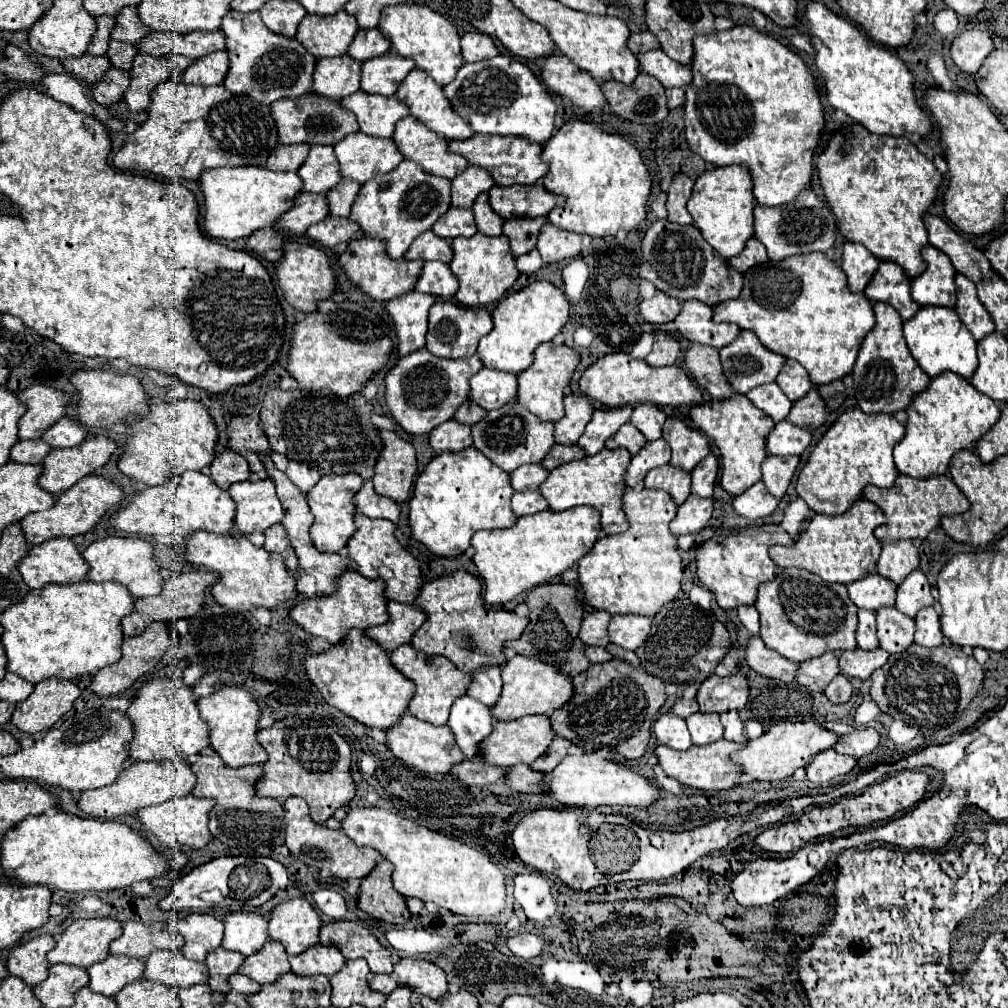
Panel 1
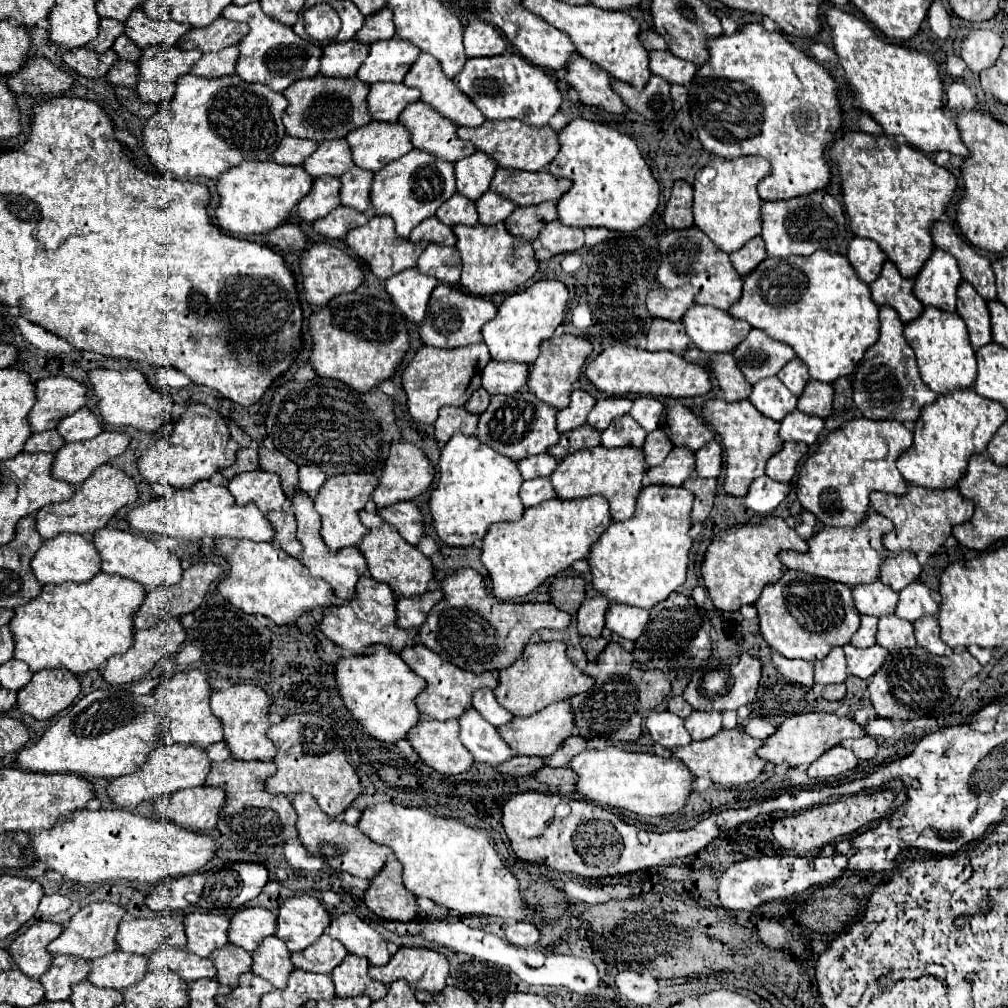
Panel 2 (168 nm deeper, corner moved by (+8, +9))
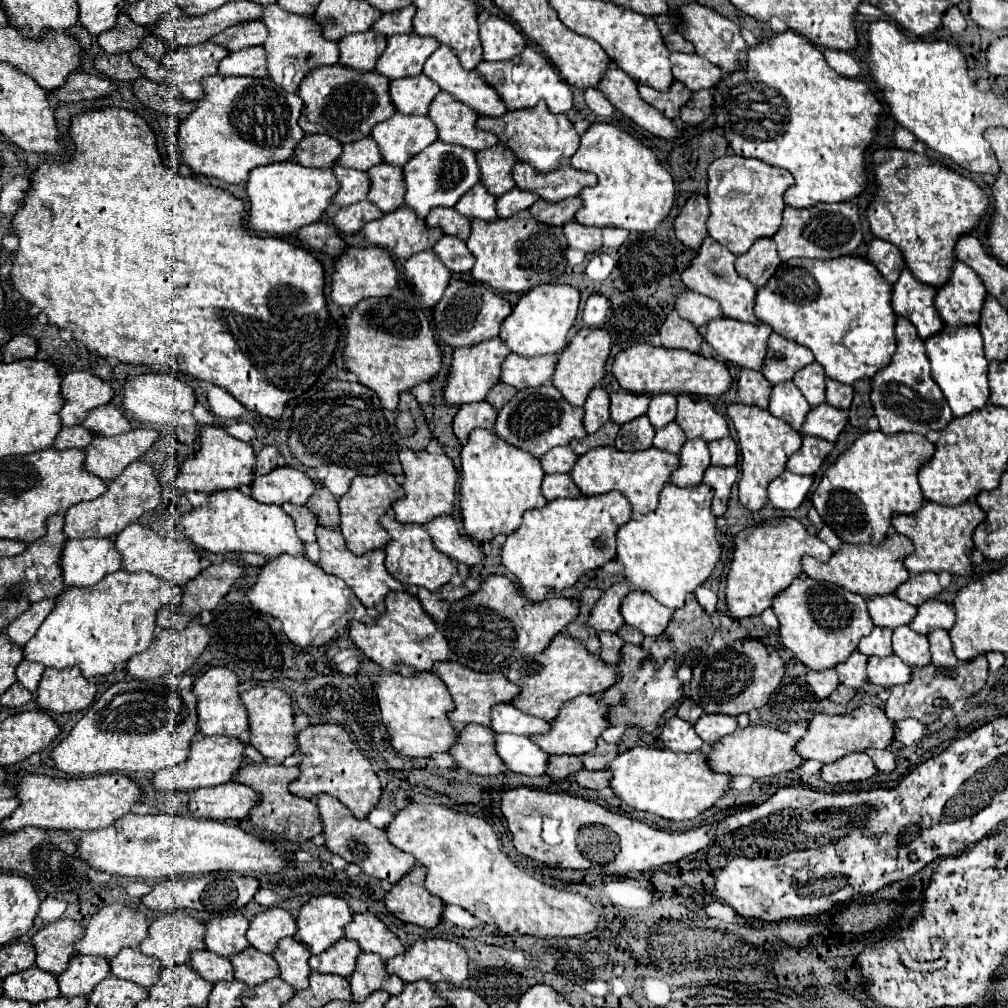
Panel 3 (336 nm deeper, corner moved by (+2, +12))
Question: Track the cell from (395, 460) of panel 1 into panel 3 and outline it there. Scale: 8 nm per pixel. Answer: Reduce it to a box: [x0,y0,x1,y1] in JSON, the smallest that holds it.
[393,448,459,524]

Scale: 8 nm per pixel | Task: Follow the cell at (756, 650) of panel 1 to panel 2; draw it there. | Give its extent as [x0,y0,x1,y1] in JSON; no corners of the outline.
[771,653,813,687]

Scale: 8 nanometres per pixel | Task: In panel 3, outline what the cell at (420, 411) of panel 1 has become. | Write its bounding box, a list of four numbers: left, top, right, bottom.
[443,338,511,404]

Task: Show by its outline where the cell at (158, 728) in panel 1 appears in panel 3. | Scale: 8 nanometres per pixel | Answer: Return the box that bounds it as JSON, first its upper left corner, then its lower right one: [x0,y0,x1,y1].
[193,668,249,736]

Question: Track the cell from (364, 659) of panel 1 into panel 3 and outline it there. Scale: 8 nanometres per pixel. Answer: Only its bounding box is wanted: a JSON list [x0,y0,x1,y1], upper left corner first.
[375,672,457,758]

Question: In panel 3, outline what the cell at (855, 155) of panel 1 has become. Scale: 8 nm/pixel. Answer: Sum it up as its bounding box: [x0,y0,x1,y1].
[867,148,989,288]

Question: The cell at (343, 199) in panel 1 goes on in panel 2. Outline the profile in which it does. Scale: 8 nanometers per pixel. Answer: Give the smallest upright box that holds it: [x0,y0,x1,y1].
[339,167,371,211]

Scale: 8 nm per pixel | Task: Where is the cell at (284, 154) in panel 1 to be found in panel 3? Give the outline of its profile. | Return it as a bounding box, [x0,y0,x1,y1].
[295,134,341,168]

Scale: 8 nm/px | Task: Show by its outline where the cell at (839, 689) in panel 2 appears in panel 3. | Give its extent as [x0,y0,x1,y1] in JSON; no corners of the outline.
[829,684,855,704]

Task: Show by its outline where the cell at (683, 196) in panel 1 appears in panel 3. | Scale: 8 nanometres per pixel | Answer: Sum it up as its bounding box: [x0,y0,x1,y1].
[675,194,709,250]

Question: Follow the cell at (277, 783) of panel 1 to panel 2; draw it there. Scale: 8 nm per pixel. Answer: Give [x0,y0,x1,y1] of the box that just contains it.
[265,713,361,817]

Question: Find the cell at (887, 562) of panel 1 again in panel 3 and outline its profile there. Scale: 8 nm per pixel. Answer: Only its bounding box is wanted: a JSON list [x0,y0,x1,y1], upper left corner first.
[897,572,941,606]

